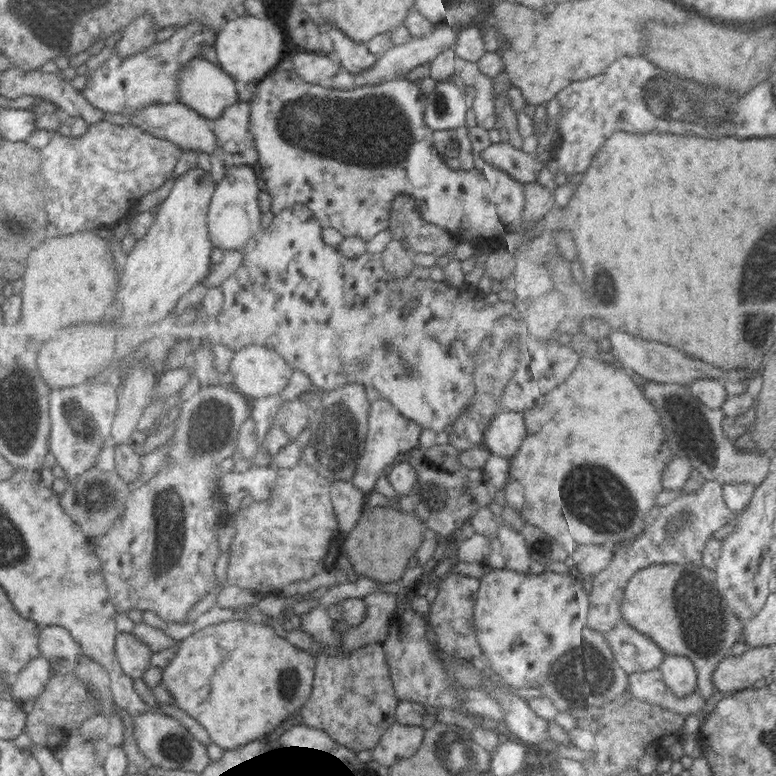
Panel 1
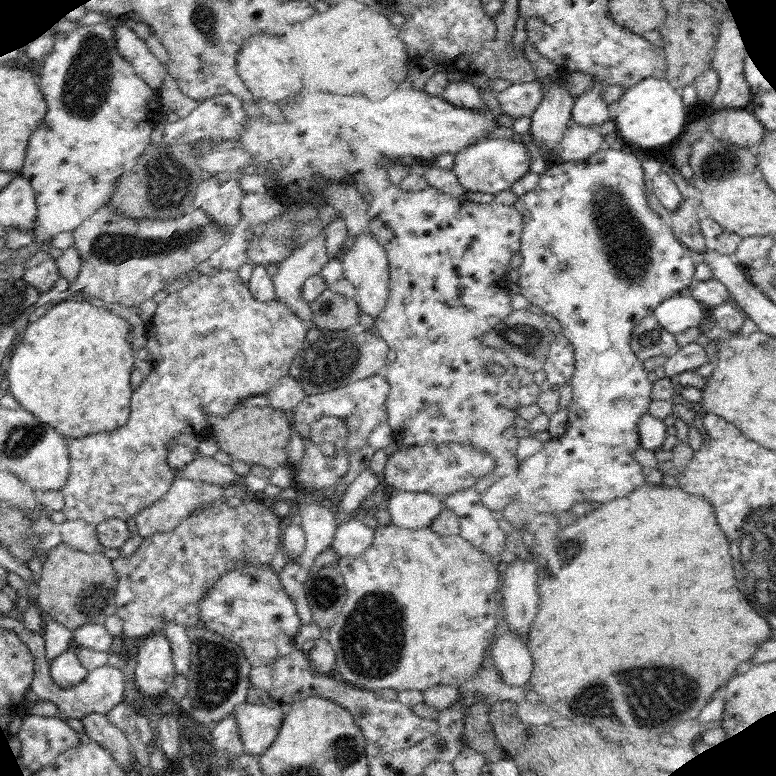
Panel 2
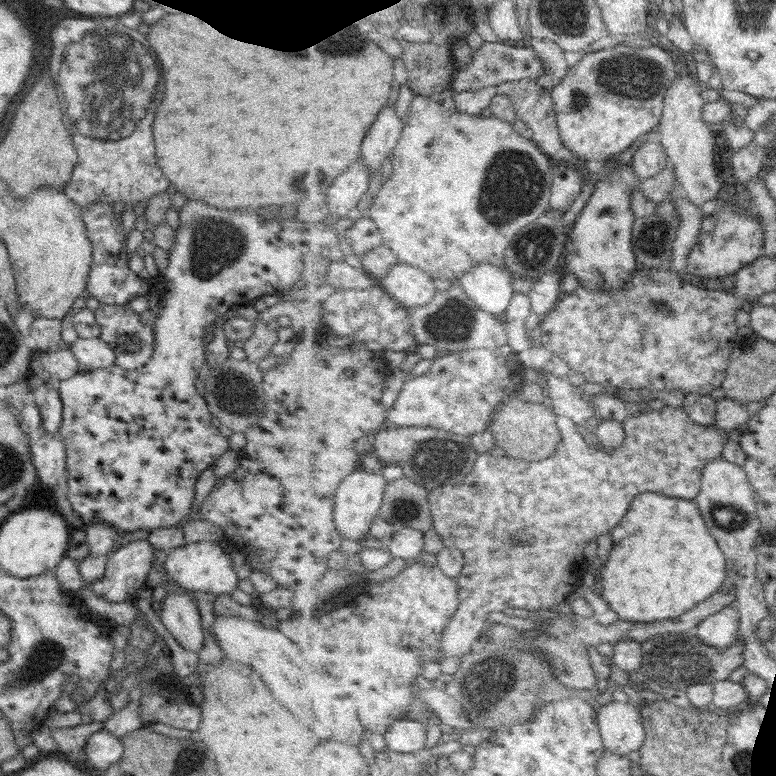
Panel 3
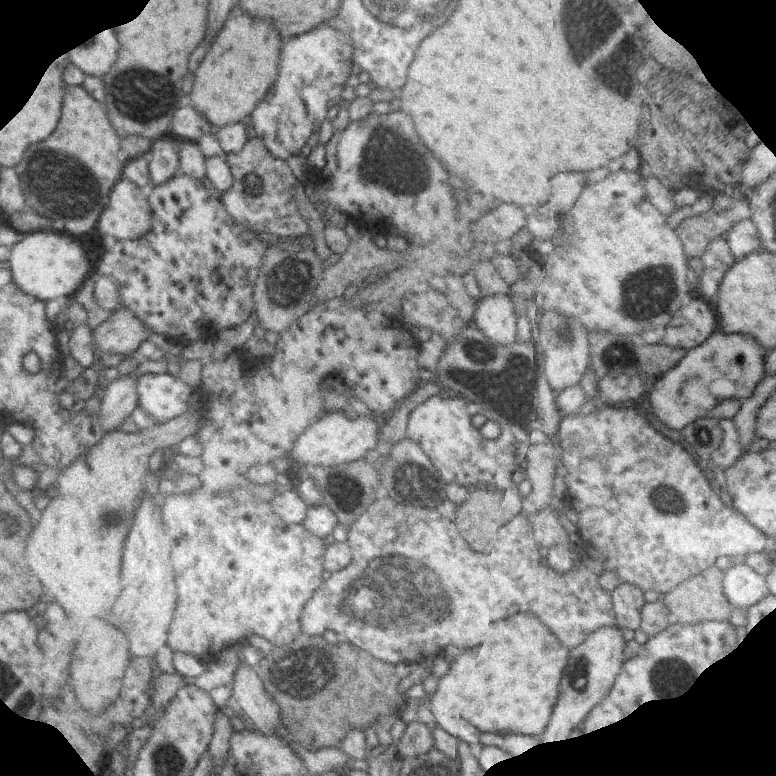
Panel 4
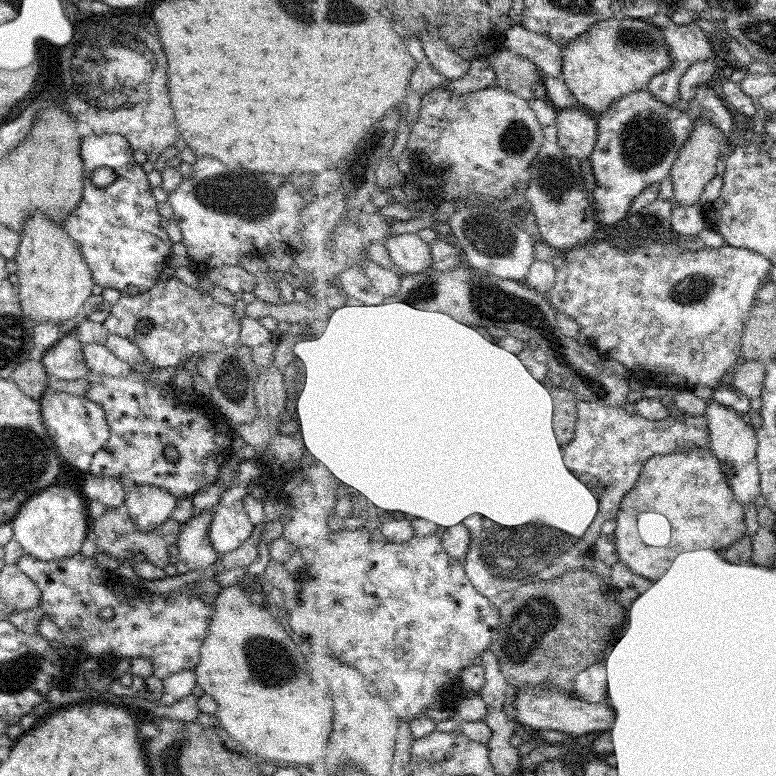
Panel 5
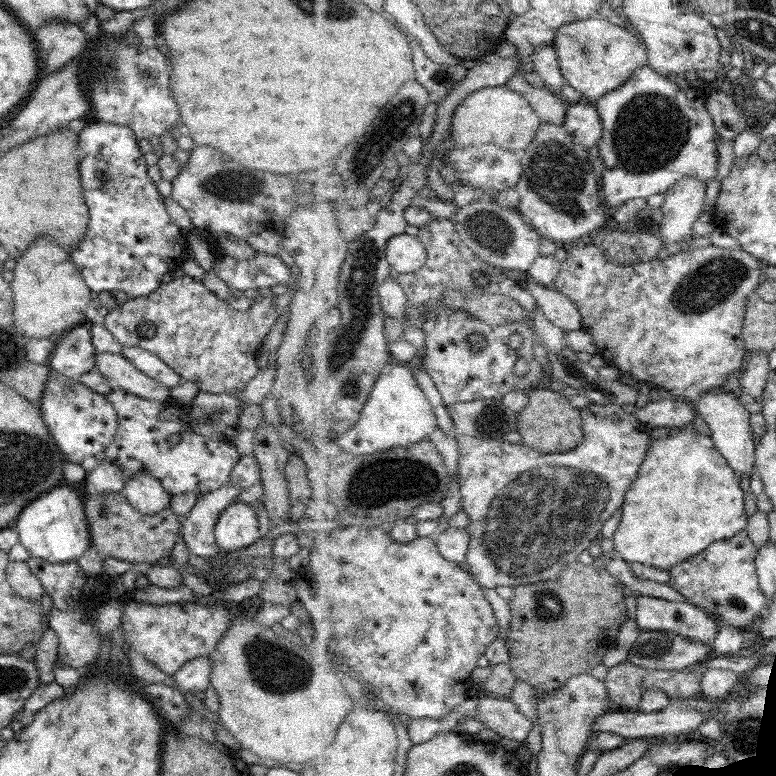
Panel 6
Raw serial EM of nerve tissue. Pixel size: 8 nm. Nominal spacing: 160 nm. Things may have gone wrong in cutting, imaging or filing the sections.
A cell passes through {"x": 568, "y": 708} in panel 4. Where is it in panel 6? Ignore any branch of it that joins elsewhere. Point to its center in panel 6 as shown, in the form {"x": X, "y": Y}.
{"x": 730, "y": 424}

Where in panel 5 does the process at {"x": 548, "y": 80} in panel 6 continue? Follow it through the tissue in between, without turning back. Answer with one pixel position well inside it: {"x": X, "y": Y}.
{"x": 549, "y": 57}

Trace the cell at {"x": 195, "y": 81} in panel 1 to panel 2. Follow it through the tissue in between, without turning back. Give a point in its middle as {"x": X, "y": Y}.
{"x": 590, "y": 108}

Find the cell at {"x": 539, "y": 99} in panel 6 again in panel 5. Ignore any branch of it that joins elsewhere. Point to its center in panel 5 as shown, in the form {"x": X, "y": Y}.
{"x": 513, "y": 72}

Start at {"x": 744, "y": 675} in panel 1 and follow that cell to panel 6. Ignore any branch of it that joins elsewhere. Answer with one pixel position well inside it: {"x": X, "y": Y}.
{"x": 685, "y": 202}

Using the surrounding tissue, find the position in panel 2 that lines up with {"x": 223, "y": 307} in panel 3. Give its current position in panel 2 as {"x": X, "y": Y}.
{"x": 579, "y": 411}

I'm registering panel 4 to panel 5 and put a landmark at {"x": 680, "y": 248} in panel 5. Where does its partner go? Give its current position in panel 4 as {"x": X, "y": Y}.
{"x": 698, "y": 475}

